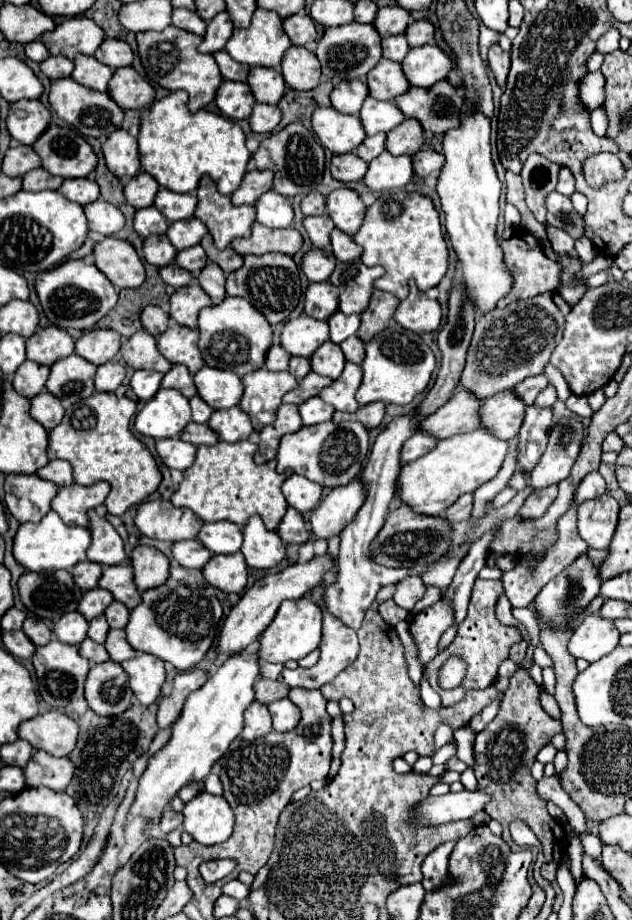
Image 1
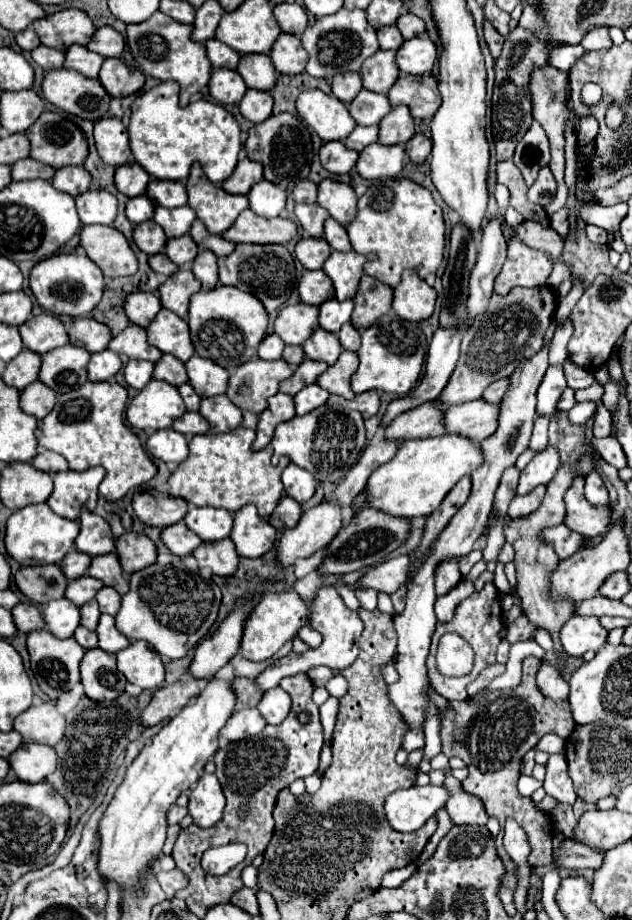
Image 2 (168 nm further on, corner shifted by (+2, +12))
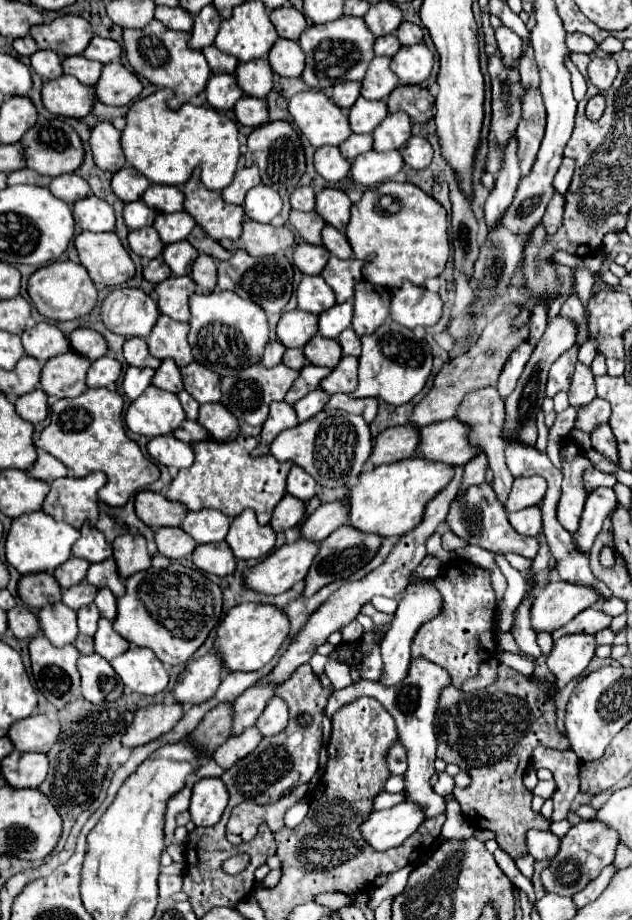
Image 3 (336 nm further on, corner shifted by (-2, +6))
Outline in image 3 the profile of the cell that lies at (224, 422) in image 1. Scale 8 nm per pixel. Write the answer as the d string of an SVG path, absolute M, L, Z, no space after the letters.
M205 403L199 409L197 419L213 439L219 441L233 441L239 435L239 421L237 417L225 409L221 403Z

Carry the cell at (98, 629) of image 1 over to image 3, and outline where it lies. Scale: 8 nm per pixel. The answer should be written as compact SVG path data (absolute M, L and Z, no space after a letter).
M95 605L89 607L81 607L77 611L79 615L79 633L83 635L95 635L97 631L97 621L99 621L99 611Z

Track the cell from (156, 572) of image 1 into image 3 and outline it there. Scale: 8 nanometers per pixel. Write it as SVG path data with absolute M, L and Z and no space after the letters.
M119 535L113 541L113 555L117 561L119 575L123 579L145 571L151 567L151 555L147 551L147 541L141 535Z

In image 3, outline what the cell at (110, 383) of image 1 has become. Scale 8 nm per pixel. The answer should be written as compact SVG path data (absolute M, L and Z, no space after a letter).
M101 357L91 363L87 371L87 385L89 387L107 387L109 383L115 383L121 375L121 363L111 357Z

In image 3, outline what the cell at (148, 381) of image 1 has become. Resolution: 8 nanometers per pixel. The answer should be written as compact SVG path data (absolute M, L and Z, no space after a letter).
M129 367L125 371L125 379L123 379L123 389L127 393L127 397L133 401L137 399L149 385L153 379L155 371L153 369L141 369L141 367Z

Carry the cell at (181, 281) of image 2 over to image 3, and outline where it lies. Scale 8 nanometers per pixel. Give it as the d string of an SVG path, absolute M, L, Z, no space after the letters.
M171 277L155 287L159 295L159 311L175 321L189 321L189 297L195 293L197 285L191 277Z

